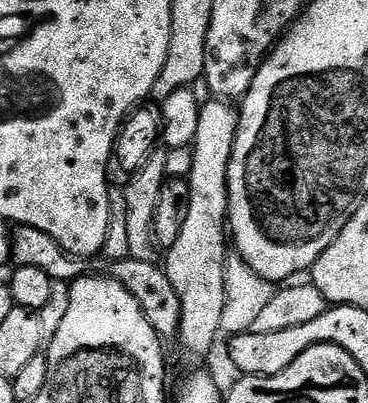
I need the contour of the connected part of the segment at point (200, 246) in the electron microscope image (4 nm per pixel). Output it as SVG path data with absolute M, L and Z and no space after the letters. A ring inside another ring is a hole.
M211 99L200 108L198 131L191 144L193 162L187 178L191 187L191 212L187 215L179 239L175 239L173 246L164 254L165 261L163 260L164 271L171 279L181 304L179 342L193 357L205 357L212 351L213 340L219 337L223 323L225 266L230 256L230 246L227 244L227 171L231 163L231 151L235 147L239 116L238 110L224 99Z

